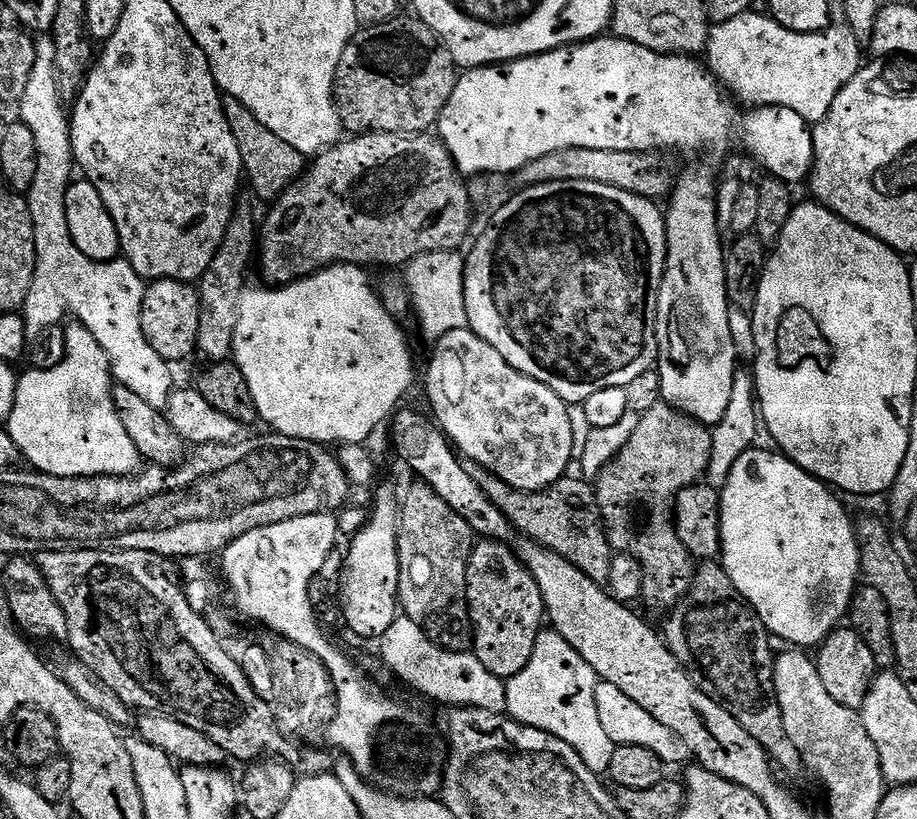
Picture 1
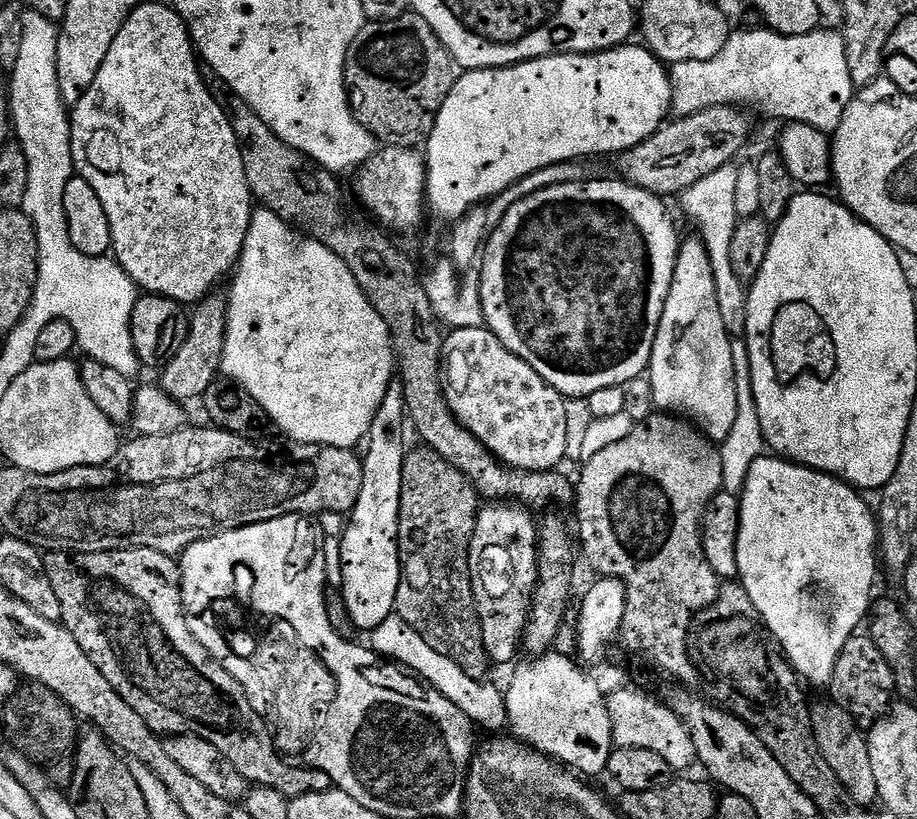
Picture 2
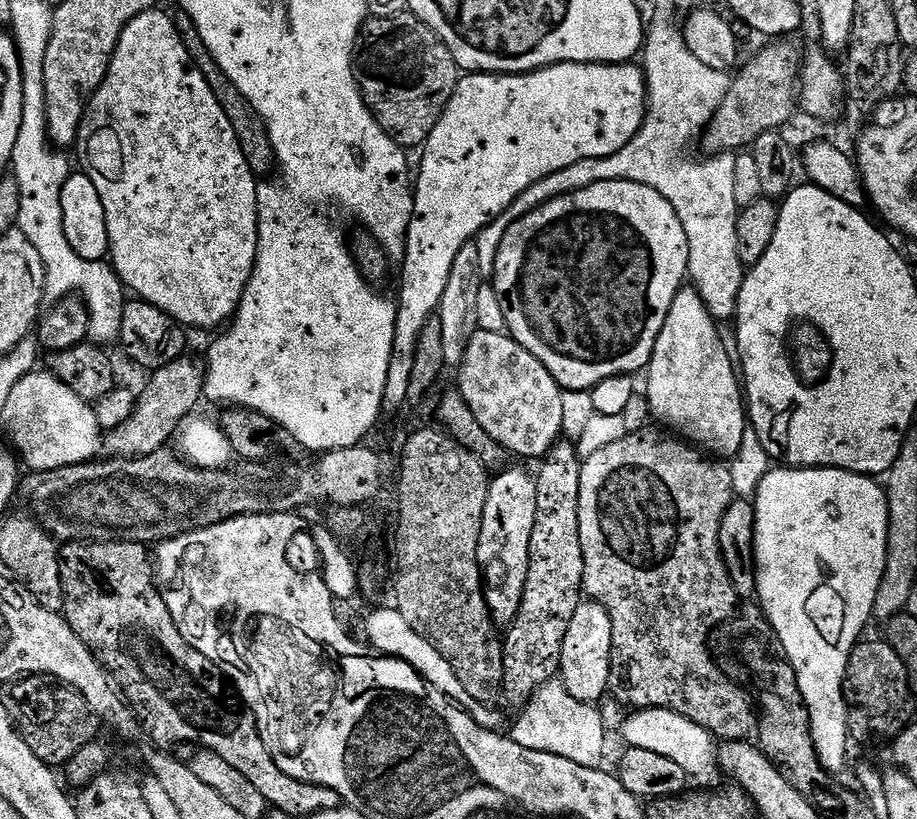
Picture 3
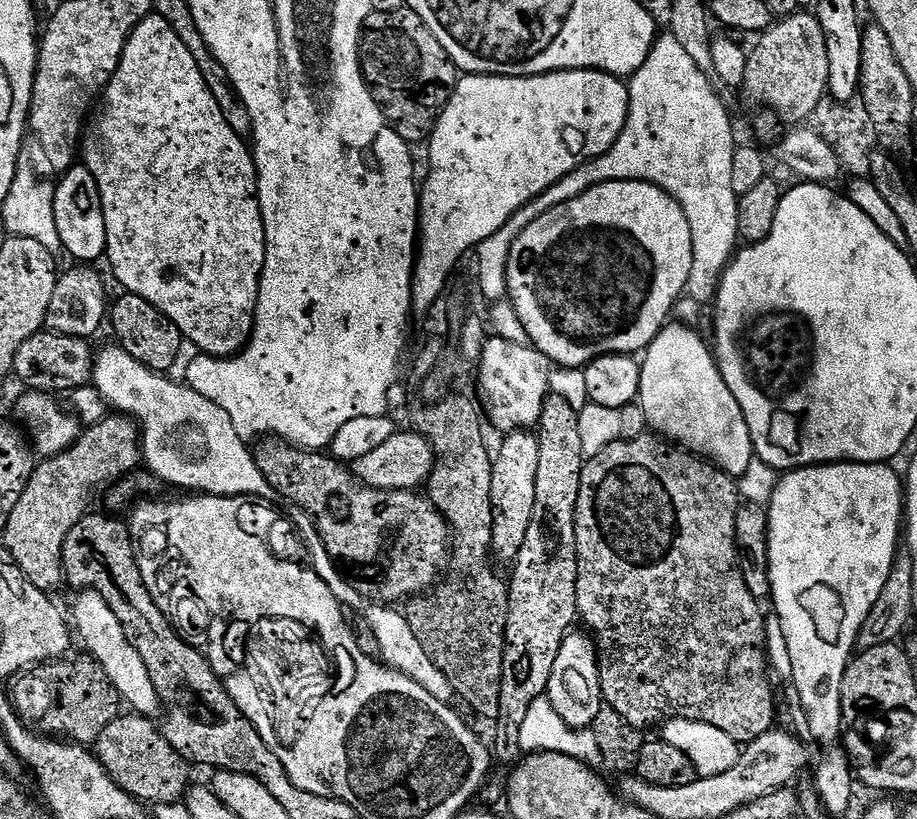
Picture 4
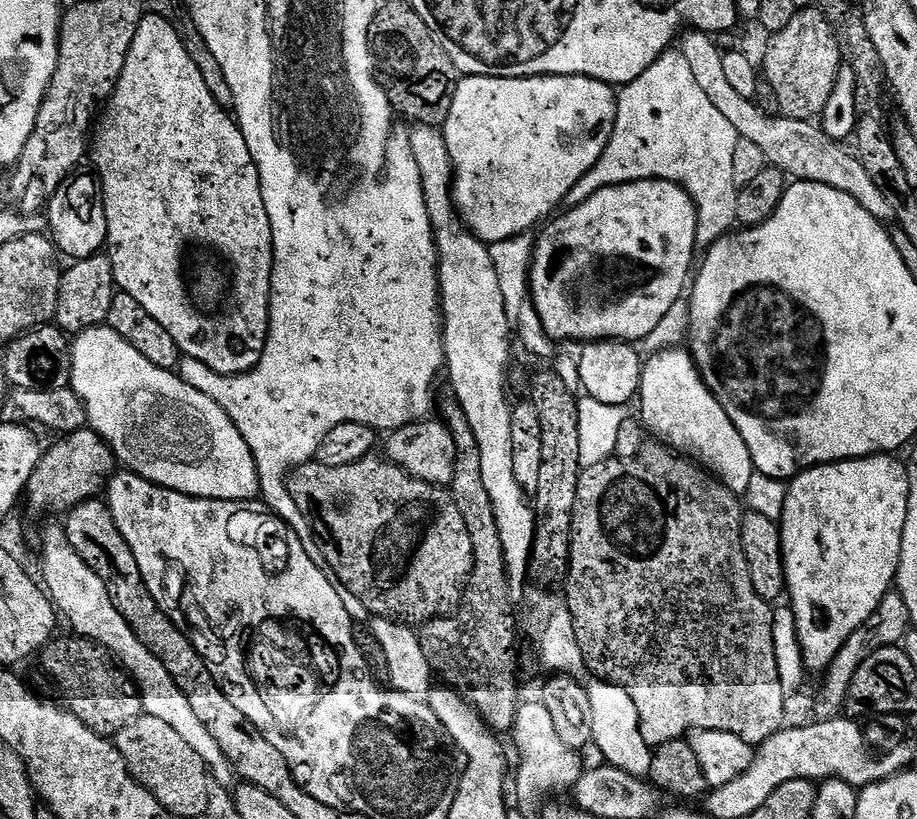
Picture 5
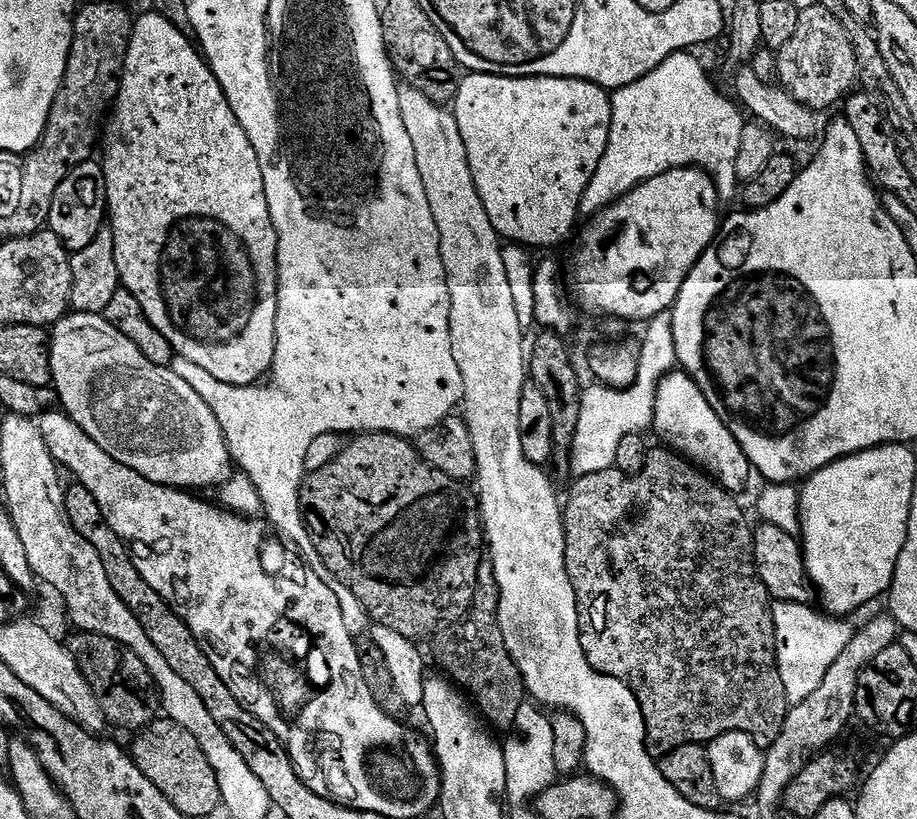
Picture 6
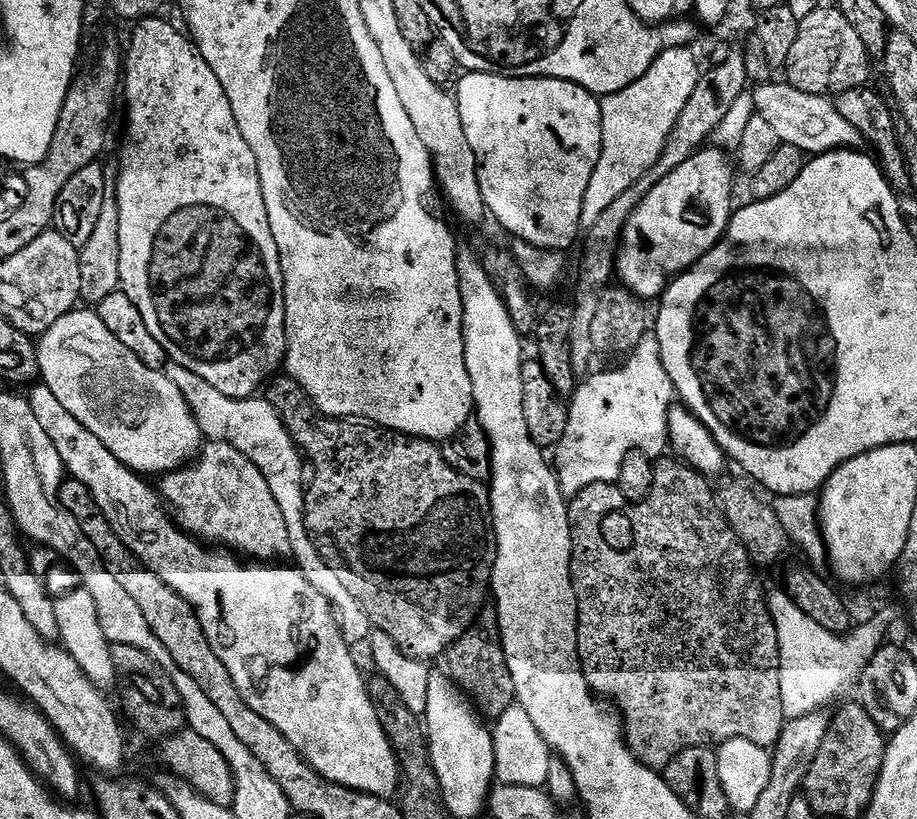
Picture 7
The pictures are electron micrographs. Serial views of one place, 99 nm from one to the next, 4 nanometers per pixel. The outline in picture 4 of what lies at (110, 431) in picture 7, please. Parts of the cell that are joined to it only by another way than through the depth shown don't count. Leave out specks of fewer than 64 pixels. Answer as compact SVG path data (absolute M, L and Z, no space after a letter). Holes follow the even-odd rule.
M119 346L95 353L92 384L100 391L109 409L131 416L140 430L140 450L147 471L157 481L189 488L192 494L264 498L273 495L272 487L258 470L253 449L234 430L230 414L202 398L187 383L167 380L167 375L142 366Z

